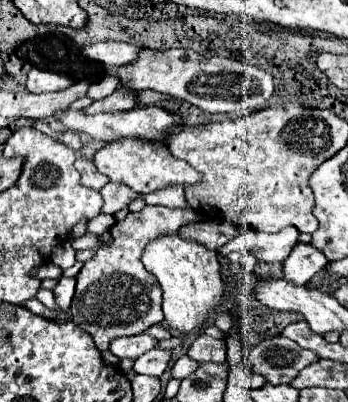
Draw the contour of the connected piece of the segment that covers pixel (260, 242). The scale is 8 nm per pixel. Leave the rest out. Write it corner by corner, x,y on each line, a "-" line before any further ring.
290,226
280,230
278,234
258,232
258,230
246,230
242,236
234,238
226,248
222,248
218,255
227,256
233,251
252,250
258,260
262,262
282,262
290,256
292,248
298,244
298,228

